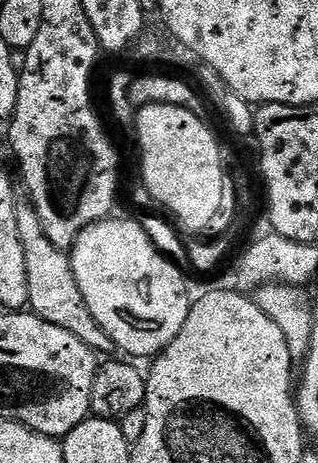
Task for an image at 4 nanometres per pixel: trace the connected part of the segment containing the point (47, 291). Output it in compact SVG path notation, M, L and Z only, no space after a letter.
M26 204L20 207L19 234L23 236L23 248L27 252L28 309L51 324L59 324L59 328L67 328L69 332L75 332L75 336L79 336L95 351L104 352L104 350L114 349L113 339L99 325L88 303L85 302L80 282L73 271L72 257L60 245L50 240L40 215L32 205Z

